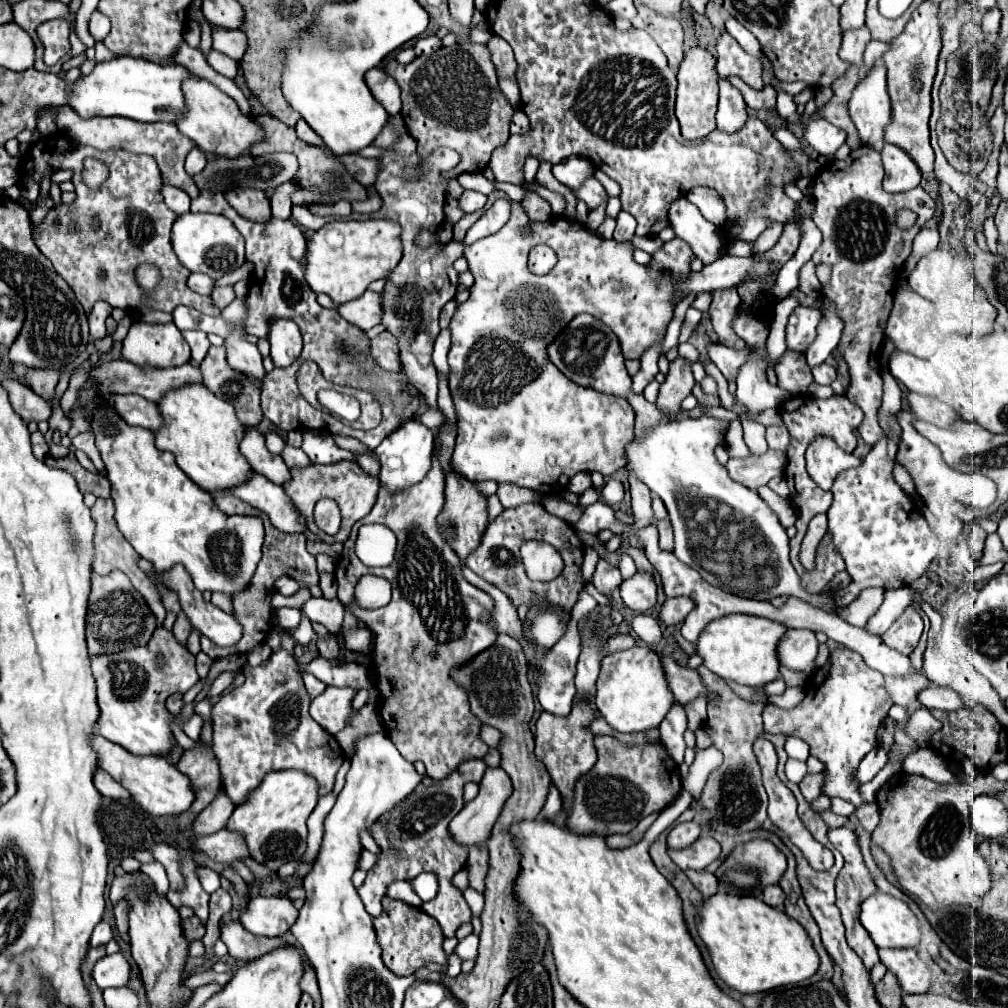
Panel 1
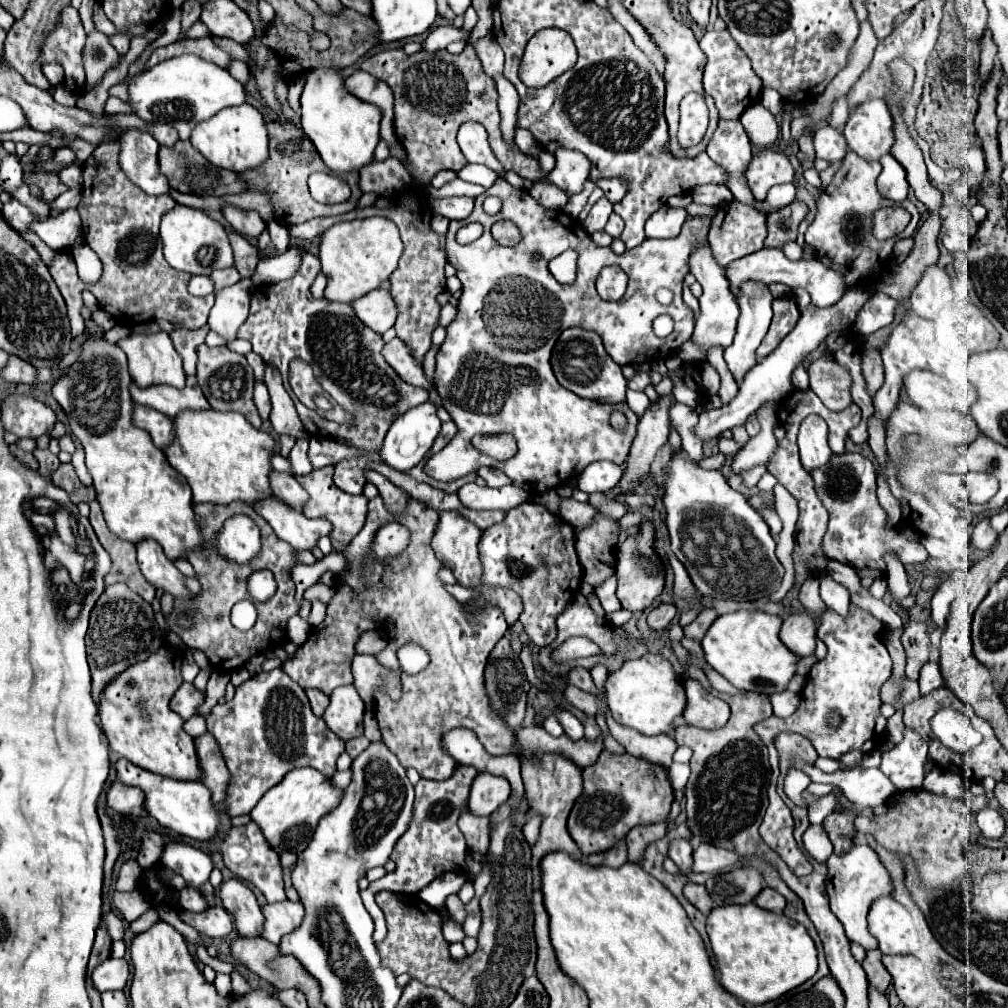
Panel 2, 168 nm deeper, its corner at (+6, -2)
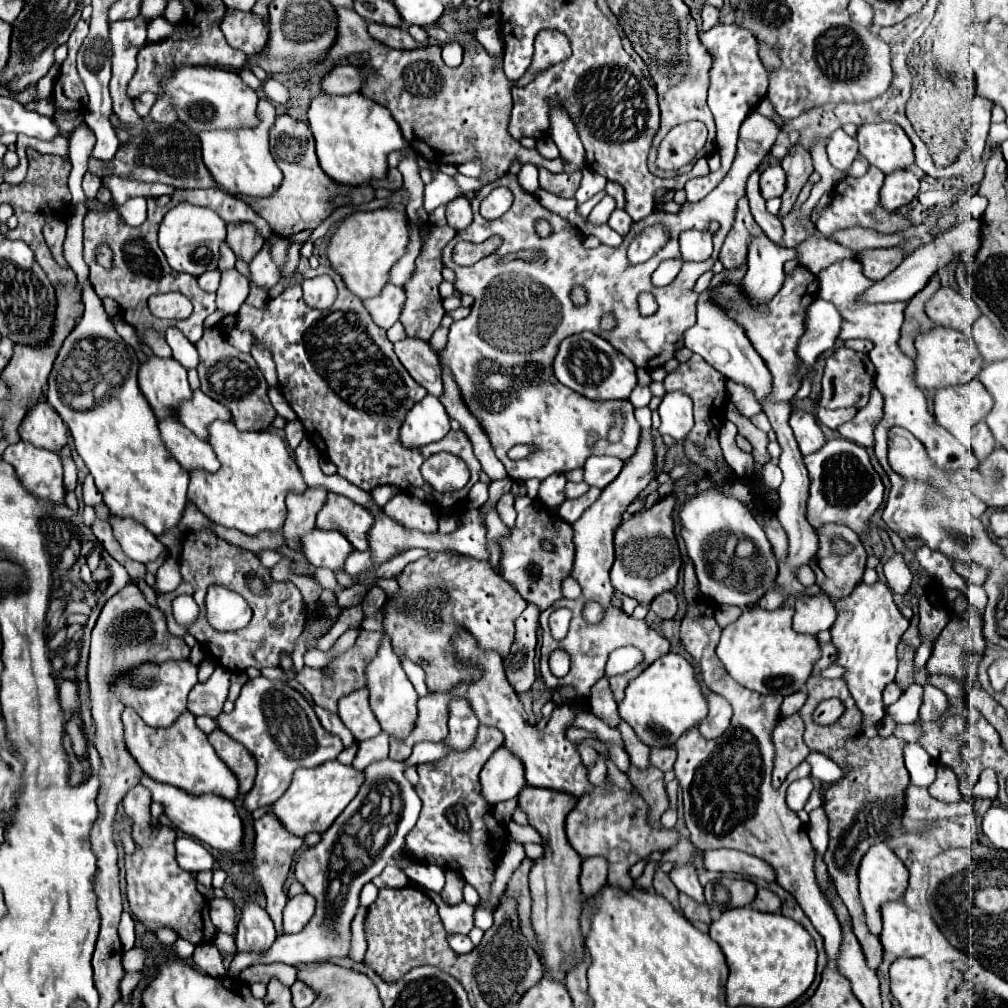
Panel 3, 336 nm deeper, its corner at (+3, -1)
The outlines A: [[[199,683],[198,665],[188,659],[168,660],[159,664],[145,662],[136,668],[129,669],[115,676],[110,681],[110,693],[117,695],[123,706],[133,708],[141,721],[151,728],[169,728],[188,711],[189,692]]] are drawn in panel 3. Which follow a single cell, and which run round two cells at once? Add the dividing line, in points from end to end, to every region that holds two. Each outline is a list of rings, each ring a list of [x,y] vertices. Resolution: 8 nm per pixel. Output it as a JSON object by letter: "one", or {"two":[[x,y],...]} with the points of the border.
{"A":"one"}

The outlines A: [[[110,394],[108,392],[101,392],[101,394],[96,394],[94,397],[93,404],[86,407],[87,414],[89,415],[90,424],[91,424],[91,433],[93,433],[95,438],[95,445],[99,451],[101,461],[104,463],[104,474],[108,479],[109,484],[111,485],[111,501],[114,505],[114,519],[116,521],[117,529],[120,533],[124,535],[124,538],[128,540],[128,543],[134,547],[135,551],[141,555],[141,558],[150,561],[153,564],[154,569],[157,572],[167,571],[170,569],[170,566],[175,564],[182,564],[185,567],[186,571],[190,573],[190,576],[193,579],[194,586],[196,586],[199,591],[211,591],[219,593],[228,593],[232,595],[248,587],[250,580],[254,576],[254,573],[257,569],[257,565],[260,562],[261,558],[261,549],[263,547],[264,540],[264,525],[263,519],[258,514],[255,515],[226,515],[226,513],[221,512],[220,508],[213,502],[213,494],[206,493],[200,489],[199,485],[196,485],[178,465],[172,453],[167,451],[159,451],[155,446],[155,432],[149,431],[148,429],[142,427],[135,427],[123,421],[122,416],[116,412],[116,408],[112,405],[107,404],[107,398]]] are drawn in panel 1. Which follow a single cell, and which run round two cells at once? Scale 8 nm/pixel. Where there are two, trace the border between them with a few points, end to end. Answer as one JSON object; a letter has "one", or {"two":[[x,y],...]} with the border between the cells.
{"A":"one"}

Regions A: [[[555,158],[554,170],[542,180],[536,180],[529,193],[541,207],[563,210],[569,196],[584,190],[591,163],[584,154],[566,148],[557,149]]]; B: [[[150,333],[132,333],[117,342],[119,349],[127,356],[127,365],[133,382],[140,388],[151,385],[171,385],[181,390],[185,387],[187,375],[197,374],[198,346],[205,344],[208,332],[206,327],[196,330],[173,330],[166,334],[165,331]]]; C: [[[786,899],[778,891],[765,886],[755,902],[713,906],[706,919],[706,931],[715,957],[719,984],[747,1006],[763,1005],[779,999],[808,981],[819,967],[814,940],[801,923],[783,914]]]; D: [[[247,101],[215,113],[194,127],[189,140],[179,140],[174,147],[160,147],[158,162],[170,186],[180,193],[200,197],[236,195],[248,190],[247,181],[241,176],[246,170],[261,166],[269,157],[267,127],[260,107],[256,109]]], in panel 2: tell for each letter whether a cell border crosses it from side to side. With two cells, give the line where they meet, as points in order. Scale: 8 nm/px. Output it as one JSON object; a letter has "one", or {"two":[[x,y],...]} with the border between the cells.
{"A":{"two":[[541,180],[554,184],[568,196]]},"B":{"two":[[169,334],[168,336],[172,341],[173,347],[181,357],[183,370],[187,374]]},"C":{"two":[[754,902],[767,910],[782,913]]},"D":{"two":[[189,140],[210,163],[234,170],[240,174]]}}

